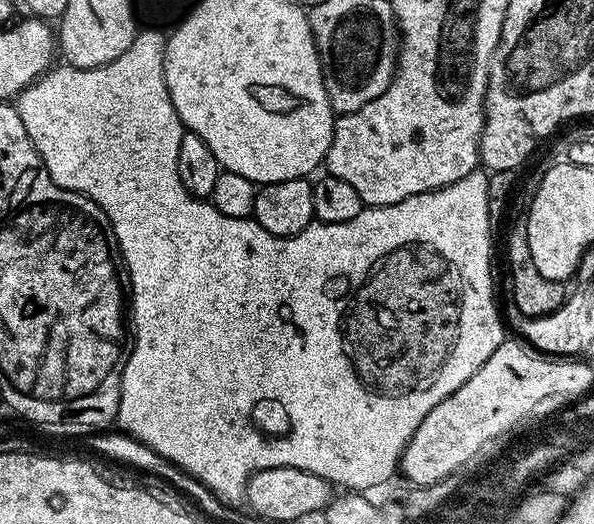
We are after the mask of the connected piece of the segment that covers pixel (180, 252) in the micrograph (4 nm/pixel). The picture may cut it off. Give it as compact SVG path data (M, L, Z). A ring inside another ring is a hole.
M139 32L132 47L124 51L120 59L112 59L112 63L95 69L59 64L43 73L16 98L24 131L28 131L28 139L32 139L35 151L42 156L50 178L61 189L71 189L108 215L110 228L122 252L124 269L128 274L128 309L134 312L134 321L132 317L130 357L122 367L117 428L201 482L223 503L241 502L246 496L246 483L250 476L276 467L296 467L305 473L320 475L331 486L343 485L342 489L346 491L374 489L384 484L393 473L399 472L402 452L416 427L420 427L424 415L428 415L436 403L448 399L448 395L456 392L465 381L472 379L504 340L502 317L494 302L494 281L490 278L489 176L475 171L443 189L412 195L400 203L364 207L360 215L348 219L348 223L312 223L291 237L272 235L249 217L232 219L220 215L209 200L192 196L184 183L180 183L178 156L184 126L176 115L176 107L172 107L164 79L166 38L165 32Z

